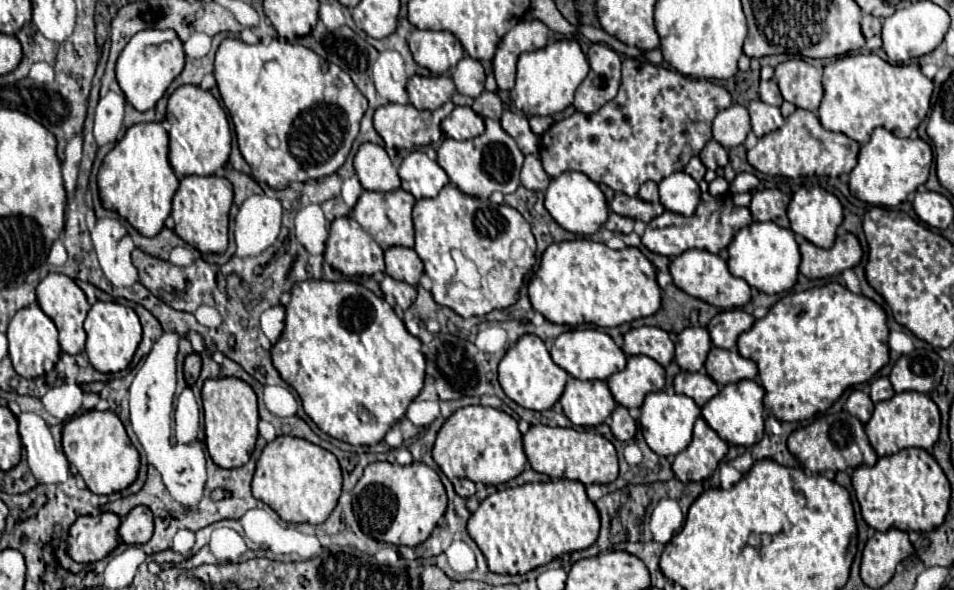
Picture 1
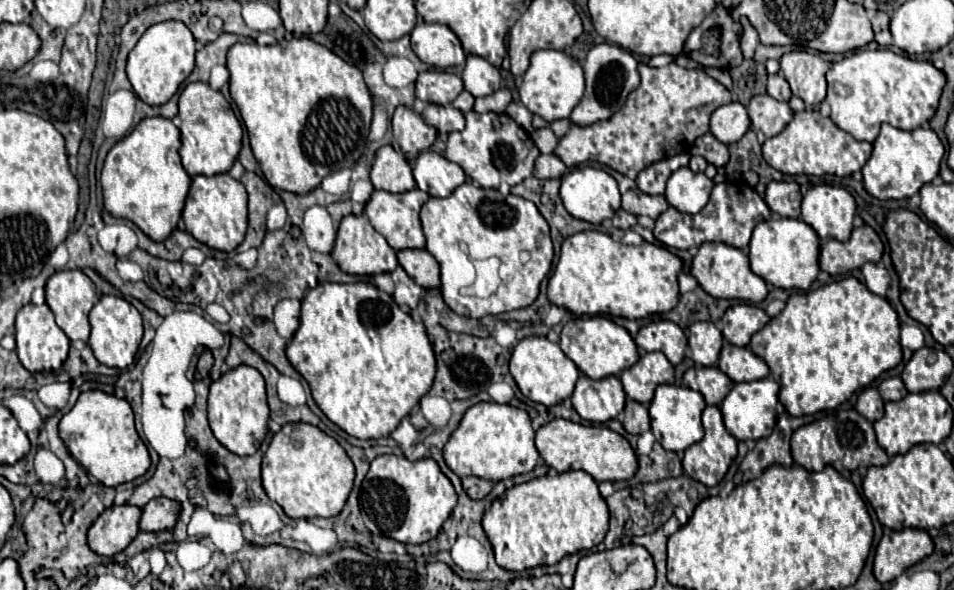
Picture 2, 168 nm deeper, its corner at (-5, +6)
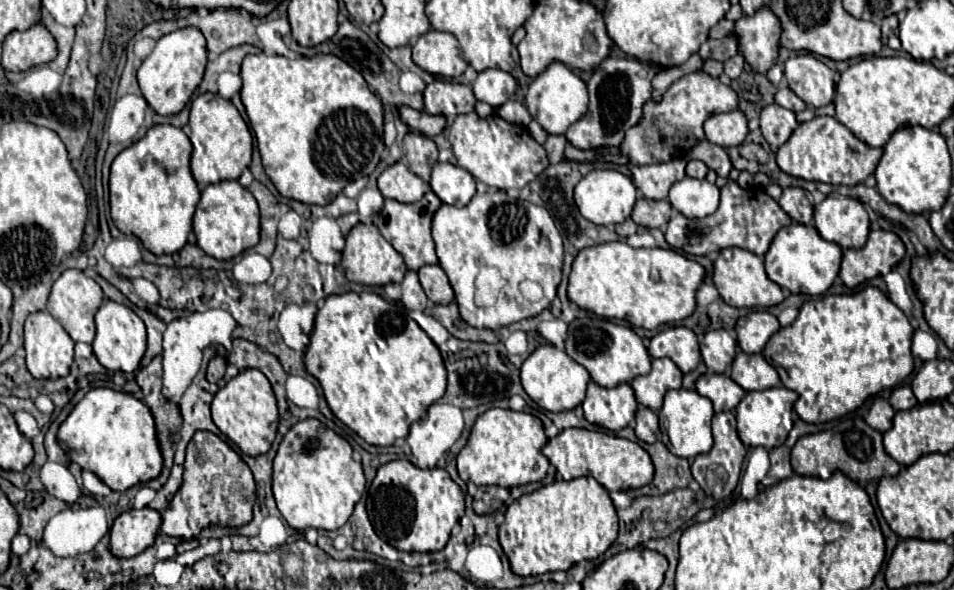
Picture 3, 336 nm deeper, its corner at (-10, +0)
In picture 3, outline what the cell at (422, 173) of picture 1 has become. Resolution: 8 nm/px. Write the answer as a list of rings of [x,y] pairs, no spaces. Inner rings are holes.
[[[435,163],[429,181],[431,191],[447,205],[463,207],[475,195],[475,179],[469,171],[451,165],[451,163]]]

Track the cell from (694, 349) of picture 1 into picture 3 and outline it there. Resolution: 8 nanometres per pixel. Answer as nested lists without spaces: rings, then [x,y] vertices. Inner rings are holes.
[[[715,329],[705,333],[701,341],[701,357],[709,369],[715,373],[725,373],[737,353],[735,339],[725,329]]]

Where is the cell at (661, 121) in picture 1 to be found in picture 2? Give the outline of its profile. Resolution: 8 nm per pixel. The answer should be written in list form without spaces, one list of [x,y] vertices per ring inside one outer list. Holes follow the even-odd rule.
[[[640,63],[638,71],[640,85],[630,93],[624,107],[614,113],[612,119],[598,121],[588,127],[572,125],[560,139],[554,155],[558,155],[566,167],[596,161],[636,179],[636,175],[654,161],[688,153],[694,141],[708,133],[714,109],[732,101],[730,91],[716,79],[708,77],[702,69],[686,69],[676,63],[652,69]]]

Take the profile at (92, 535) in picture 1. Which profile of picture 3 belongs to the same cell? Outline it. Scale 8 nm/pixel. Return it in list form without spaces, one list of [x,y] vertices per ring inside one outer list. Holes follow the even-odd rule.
[[[151,507],[121,513],[109,531],[109,551],[115,557],[133,557],[153,545],[159,533],[161,515]]]

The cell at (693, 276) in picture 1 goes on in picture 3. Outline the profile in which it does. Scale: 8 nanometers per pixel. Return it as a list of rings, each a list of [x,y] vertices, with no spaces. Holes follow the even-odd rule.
[[[737,247],[721,249],[717,253],[717,259],[713,261],[711,279],[713,279],[713,285],[717,287],[721,299],[733,307],[749,307],[749,309],[773,307],[785,299],[781,287],[777,283],[773,283],[771,279],[767,279],[765,271],[763,271],[763,257],[759,257],[751,251],[745,251],[745,249],[737,249]]]

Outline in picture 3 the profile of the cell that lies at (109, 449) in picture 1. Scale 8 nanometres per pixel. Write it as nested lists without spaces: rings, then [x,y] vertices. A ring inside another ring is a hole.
[[[91,389],[61,423],[57,439],[73,463],[93,471],[109,489],[119,493],[155,479],[163,467],[149,407],[129,393]]]

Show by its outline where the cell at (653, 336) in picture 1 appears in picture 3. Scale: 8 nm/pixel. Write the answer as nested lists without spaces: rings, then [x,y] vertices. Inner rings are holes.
[[[667,327],[649,343],[651,357],[669,357],[683,373],[689,373],[699,363],[697,335],[687,327]]]

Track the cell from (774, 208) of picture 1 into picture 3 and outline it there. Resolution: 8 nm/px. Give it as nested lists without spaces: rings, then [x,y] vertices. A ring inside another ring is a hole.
[[[789,187],[783,189],[783,195],[779,199],[779,207],[797,223],[809,225],[811,223],[811,215],[813,215],[813,205],[811,201],[807,201],[807,195],[803,189],[799,187]]]

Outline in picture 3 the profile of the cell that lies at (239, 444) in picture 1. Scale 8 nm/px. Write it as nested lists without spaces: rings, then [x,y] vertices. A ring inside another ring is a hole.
[[[245,369],[237,377],[233,377],[223,389],[219,389],[211,403],[211,413],[213,423],[219,427],[219,431],[229,441],[233,441],[243,455],[257,457],[271,449],[277,435],[279,415],[271,383],[259,369]]]

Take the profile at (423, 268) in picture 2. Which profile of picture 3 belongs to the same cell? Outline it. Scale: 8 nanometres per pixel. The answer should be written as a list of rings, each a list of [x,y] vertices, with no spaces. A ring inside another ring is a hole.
[[[423,265],[421,269],[417,269],[419,275],[419,283],[423,287],[423,291],[427,293],[427,297],[433,303],[441,303],[447,305],[453,301],[453,289],[449,285],[449,279],[445,275],[445,271],[439,265]]]

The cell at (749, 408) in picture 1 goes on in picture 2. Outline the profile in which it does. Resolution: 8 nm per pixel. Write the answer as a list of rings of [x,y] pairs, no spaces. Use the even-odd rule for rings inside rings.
[[[768,377],[758,381],[748,381],[748,383],[736,383],[734,389],[726,395],[726,399],[720,405],[728,433],[732,433],[738,441],[748,441],[748,439],[758,441],[762,437],[768,437],[776,425],[778,391],[780,385]]]

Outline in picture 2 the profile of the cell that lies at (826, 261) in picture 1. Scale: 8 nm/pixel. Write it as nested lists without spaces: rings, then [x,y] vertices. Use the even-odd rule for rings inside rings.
[[[862,225],[852,231],[852,237],[844,243],[828,239],[820,247],[820,269],[830,275],[844,275],[860,269],[864,263],[878,263],[884,253],[884,243],[870,225]]]

